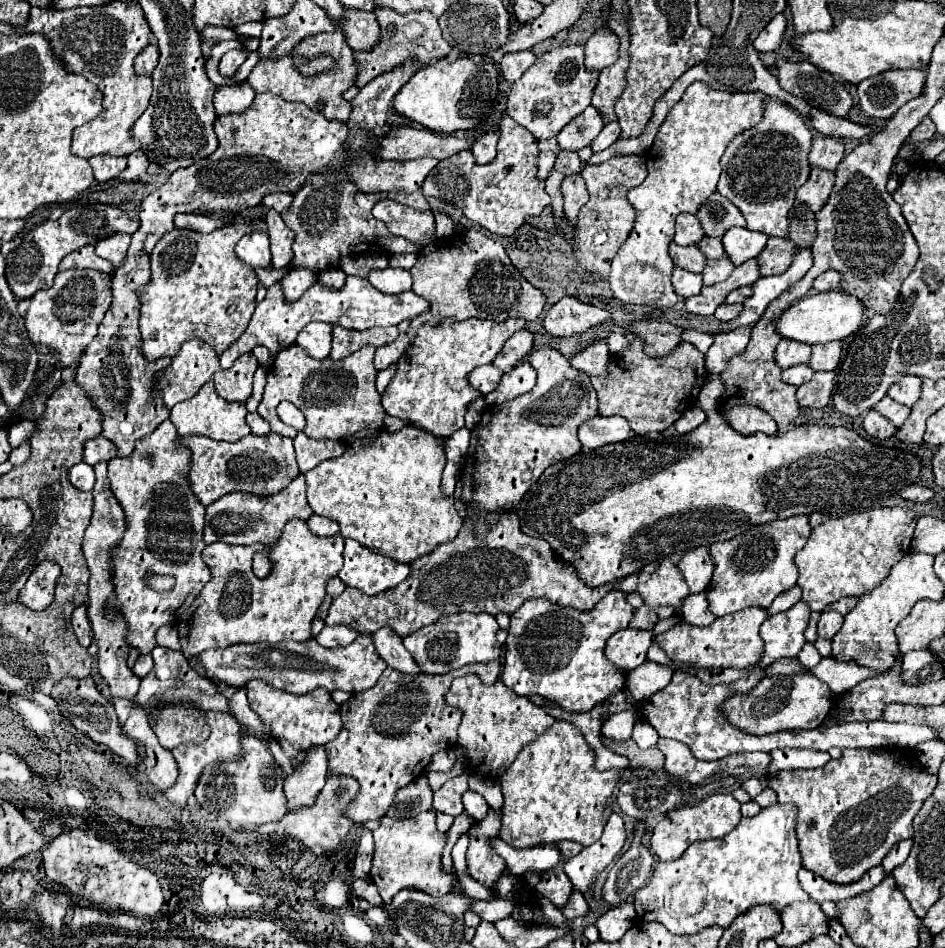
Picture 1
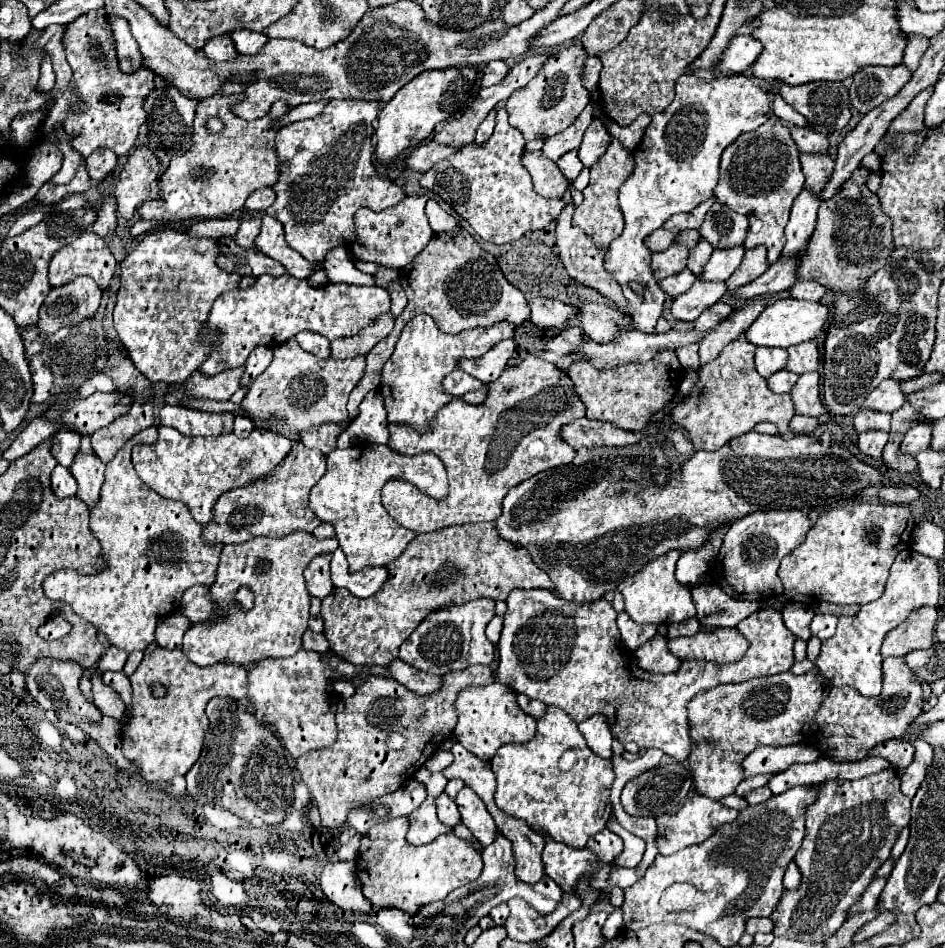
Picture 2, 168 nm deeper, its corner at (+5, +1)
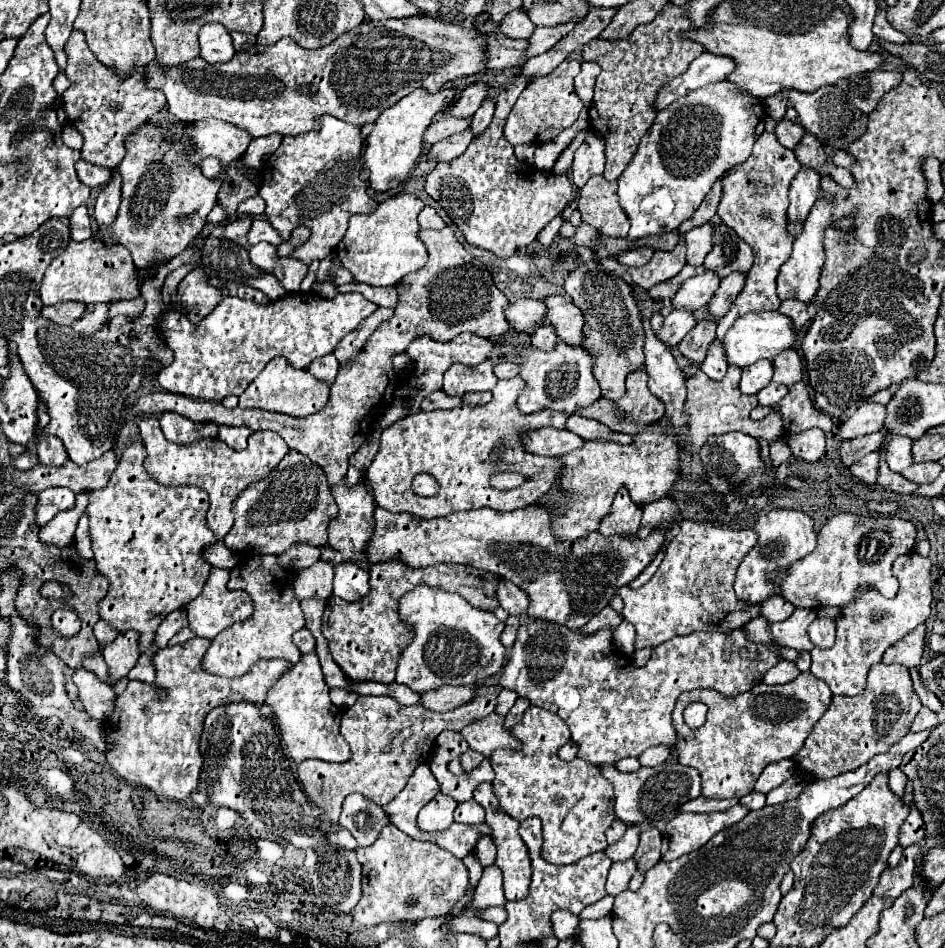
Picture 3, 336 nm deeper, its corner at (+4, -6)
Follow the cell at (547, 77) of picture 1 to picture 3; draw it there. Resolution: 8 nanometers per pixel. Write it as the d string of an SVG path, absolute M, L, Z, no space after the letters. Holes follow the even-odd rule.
M566 58L554 72L542 76L540 80L532 80L524 88L524 92L518 96L516 104L512 106L504 126L506 140L512 146L550 142L554 140L554 136L558 136L558 132L574 124L574 120L578 118L578 112L582 110L582 102L574 92L574 78L578 72L580 72L580 62Z

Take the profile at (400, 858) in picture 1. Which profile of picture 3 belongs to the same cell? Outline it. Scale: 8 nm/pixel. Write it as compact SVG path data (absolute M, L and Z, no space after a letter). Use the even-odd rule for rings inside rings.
M394 824L384 826L372 846L358 848L356 852L358 862L362 864L362 898L352 910L352 916L364 926L446 916L448 910L466 894L468 872L460 858L432 842L420 842L406 836L394 828ZM372 884L380 884L382 890Z

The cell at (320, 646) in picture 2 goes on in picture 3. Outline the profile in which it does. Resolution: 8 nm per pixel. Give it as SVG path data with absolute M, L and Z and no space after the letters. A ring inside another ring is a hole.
M300 628L298 632L294 632L294 644L298 646L298 650L302 652L302 654L308 654L308 652L314 652L314 636L310 634L310 630L308 628Z

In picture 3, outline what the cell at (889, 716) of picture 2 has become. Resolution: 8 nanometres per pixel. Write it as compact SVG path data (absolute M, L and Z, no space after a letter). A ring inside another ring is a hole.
M874 664L868 670L866 690L858 696L834 696L826 714L810 732L806 744L792 756L798 770L814 778L832 778L866 764L872 756L884 754L900 738L910 732L910 724L922 708L908 674L902 664Z

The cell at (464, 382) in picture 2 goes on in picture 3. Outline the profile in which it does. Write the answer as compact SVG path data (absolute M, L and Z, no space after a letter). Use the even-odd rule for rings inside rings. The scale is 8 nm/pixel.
M436 390L436 392L432 392L432 394L428 394L426 396L426 400L422 400L420 402L420 410L422 412L432 412L432 410L446 410L446 408L454 408L454 406L458 406L462 402L462 398L450 398L450 396L442 396L442 392L440 390Z

